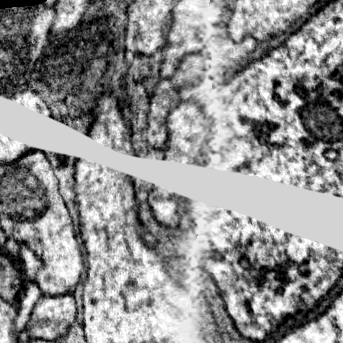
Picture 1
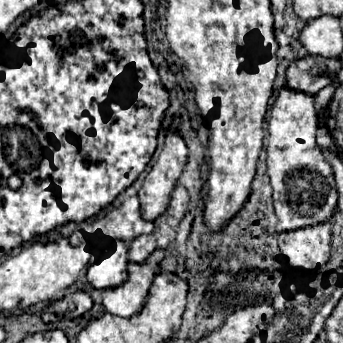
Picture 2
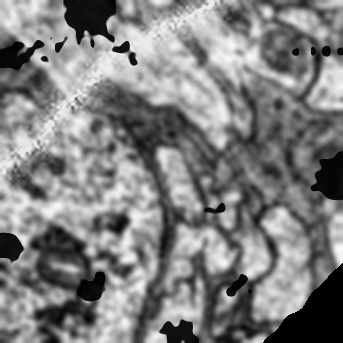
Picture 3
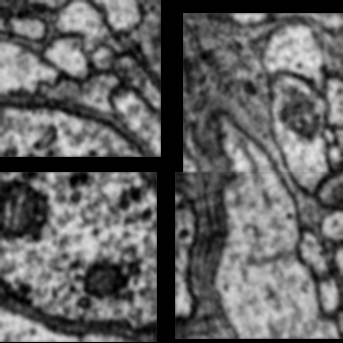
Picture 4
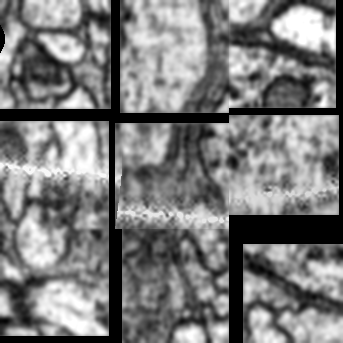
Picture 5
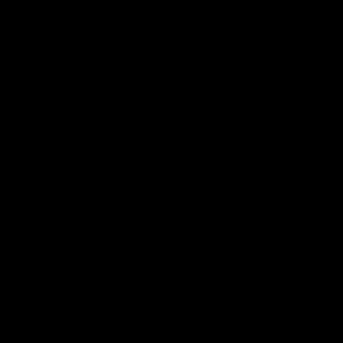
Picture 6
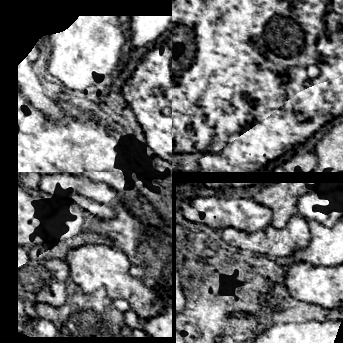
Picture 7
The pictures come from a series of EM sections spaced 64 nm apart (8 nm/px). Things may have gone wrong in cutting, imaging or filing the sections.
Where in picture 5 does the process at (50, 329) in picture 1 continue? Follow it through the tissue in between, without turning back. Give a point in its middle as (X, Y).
(43, 77)

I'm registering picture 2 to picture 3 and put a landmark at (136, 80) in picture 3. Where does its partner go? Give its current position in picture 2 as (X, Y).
(210, 79)

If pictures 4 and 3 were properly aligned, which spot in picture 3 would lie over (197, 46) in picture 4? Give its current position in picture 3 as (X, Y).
(296, 170)

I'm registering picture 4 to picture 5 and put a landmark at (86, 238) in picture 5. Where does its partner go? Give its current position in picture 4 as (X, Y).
(254, 73)

